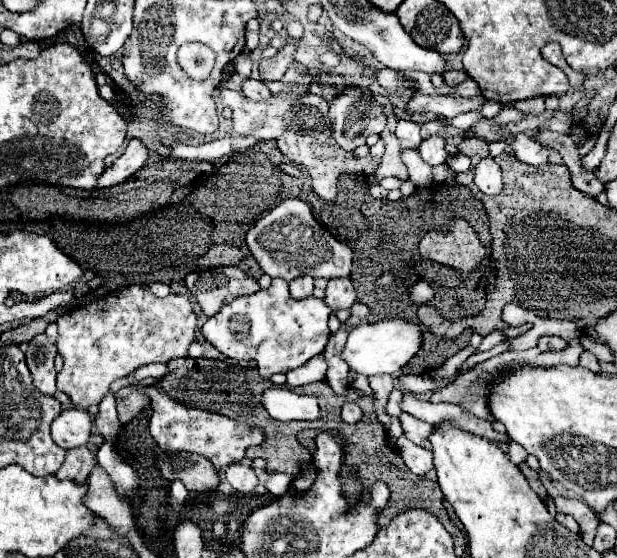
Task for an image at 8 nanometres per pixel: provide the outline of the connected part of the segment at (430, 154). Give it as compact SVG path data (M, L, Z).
M433 134L433 136L429 136L427 140L423 140L421 142L421 146L419 146L419 154L421 154L421 158L427 162L427 164L431 164L431 166L439 166L439 164L445 164L445 160L447 160L447 150L445 150L445 138L443 138L443 134Z

